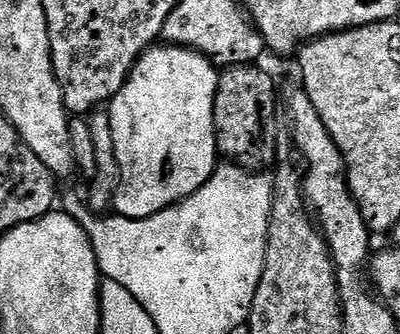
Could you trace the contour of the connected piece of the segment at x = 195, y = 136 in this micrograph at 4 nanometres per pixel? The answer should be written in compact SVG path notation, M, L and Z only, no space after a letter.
M153 45L140 56L139 61L132 67L128 80L122 85L120 92L113 97L110 106L107 108L107 113L110 117L110 129L114 133L114 153L118 157L120 177L121 180L126 181L126 187L128 183L128 199L132 202L131 218L145 219L162 209L173 207L175 203L182 202L183 199L190 197L198 189L202 189L202 185L206 185L209 177L216 172L218 152L216 150L216 126L214 125L214 97L216 96L217 78L217 68L205 55L199 55L197 51L190 51L187 47Z

